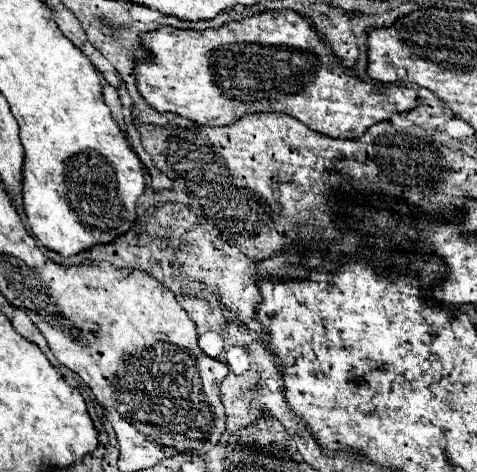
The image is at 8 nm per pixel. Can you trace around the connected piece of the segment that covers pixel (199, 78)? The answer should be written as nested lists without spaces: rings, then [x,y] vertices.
[[[278,10],[278,16],[274,16],[274,12],[258,12],[254,16],[248,16],[244,20],[232,20],[230,26],[222,26],[216,30],[180,30],[180,28],[172,28],[172,26],[162,26],[154,32],[146,32],[142,36],[142,48],[148,52],[148,58],[140,58],[134,64],[134,76],[136,76],[136,86],[140,96],[158,112],[172,112],[172,114],[180,114],[182,118],[188,118],[200,126],[226,126],[226,124],[234,124],[240,116],[250,114],[250,112],[284,112],[296,120],[300,120],[302,124],[306,124],[308,128],[322,132],[326,136],[332,138],[358,138],[362,136],[372,124],[380,122],[380,120],[388,120],[392,114],[396,112],[406,112],[412,110],[416,106],[416,90],[414,88],[406,88],[406,86],[388,86],[388,94],[376,92],[372,84],[362,82],[354,76],[350,76],[340,62],[334,58],[334,54],[330,54],[330,48],[322,42],[322,38],[314,32],[314,26],[310,20],[306,20],[304,16],[298,16],[292,10]]]

